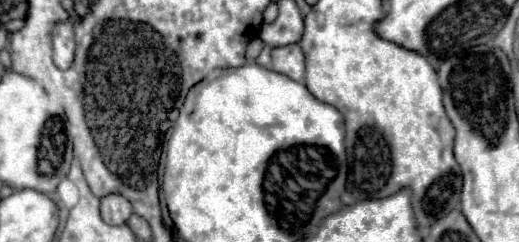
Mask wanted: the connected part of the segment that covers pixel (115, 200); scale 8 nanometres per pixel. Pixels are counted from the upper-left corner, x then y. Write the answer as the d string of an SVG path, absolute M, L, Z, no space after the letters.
M106 195L100 199L100 211L102 211L102 219L108 225L124 225L132 211L132 205L128 199L124 199L122 195Z

